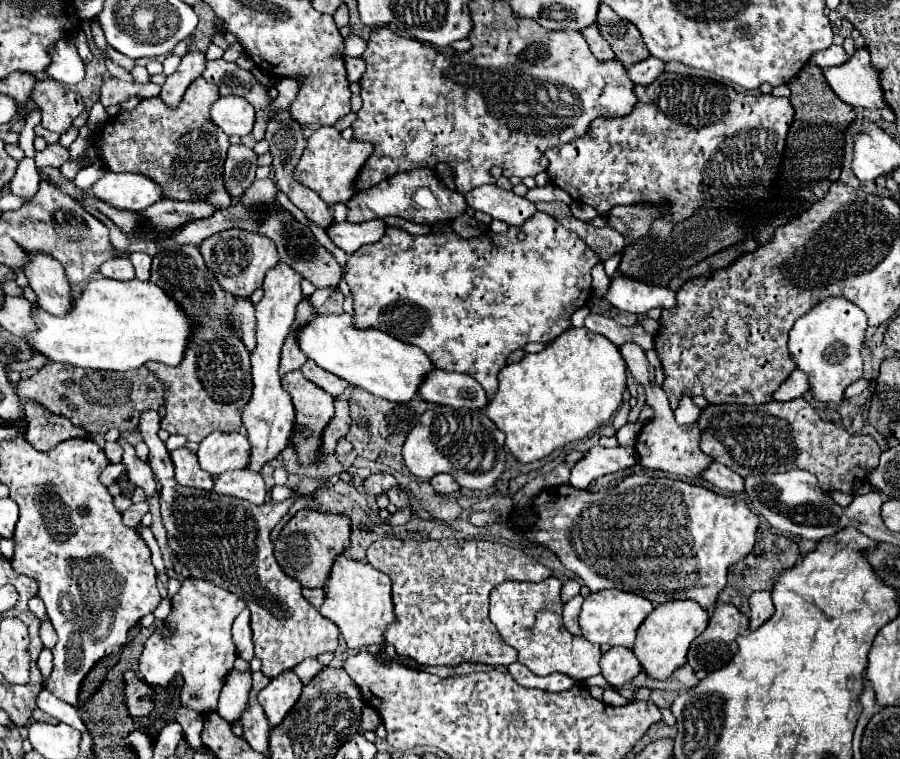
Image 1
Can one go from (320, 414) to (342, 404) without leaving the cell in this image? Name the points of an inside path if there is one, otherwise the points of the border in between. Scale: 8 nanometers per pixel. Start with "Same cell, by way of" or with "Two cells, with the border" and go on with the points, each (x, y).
Two cells, with the border (325, 457), (321, 451), (323, 446), (322, 438), (324, 437), (327, 425), (335, 416), (335, 398)

